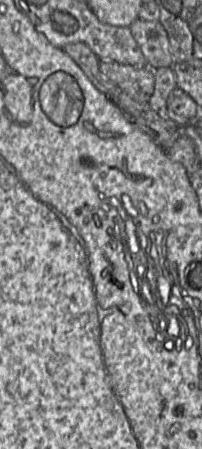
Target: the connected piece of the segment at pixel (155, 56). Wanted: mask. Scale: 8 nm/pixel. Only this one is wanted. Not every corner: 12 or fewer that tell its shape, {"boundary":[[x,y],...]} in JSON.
{"boundary":[[138,18],[129,28],[156,70],[175,63],[160,22]]}

